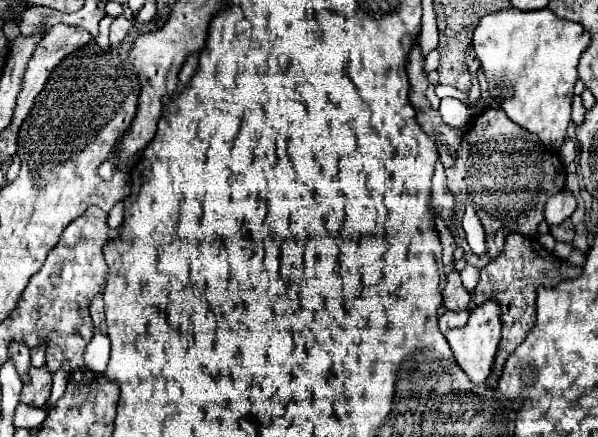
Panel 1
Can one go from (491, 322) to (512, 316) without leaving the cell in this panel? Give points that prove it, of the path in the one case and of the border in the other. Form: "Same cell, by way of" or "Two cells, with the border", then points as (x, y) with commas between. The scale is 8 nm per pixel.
Two cells, with the border (473, 306), (482, 305), (489, 299), (495, 298), (499, 301), (500, 310), (502, 311), (502, 339), (500, 340), (494, 367), (489, 377)

